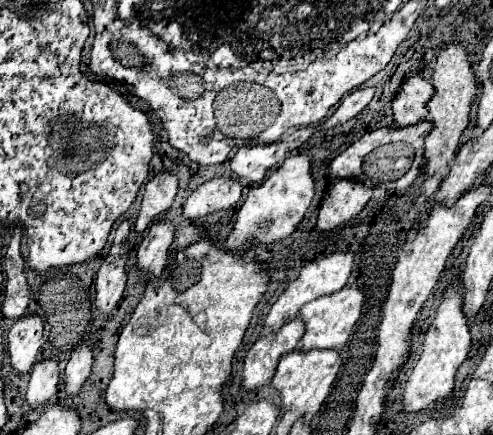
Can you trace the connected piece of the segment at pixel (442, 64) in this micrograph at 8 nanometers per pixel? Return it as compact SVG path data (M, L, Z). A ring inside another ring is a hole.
M446 44L444 52L438 56L438 62L434 66L434 96L428 102L428 116L432 126L432 132L426 136L426 166L424 166L424 174L426 178L430 176L440 176L444 178L448 174L448 162L456 156L458 150L458 140L462 130L468 126L468 116L470 116L470 106L474 102L476 96L476 78L474 72L470 68L470 62L466 58L464 48L460 48L460 44Z

